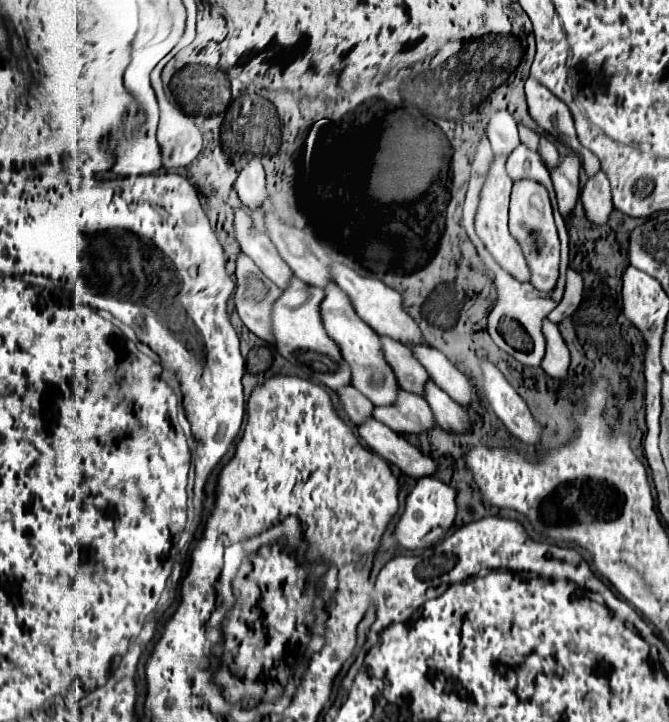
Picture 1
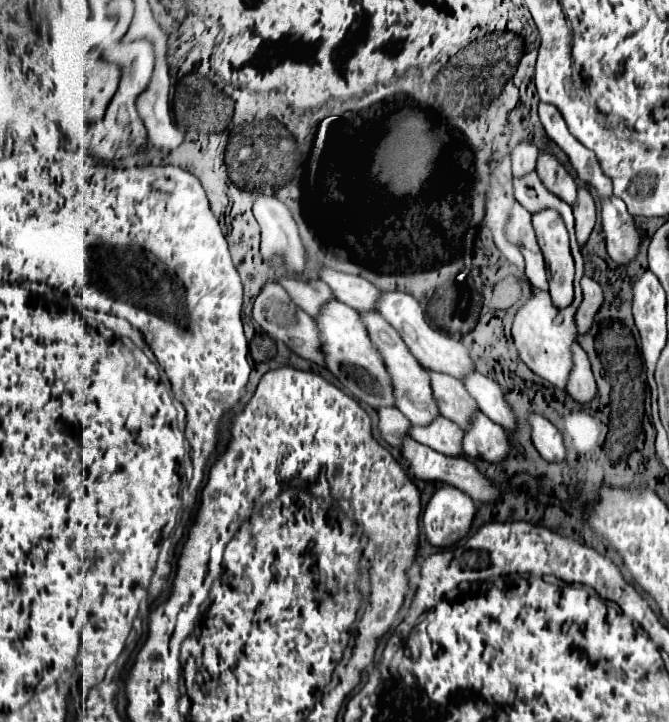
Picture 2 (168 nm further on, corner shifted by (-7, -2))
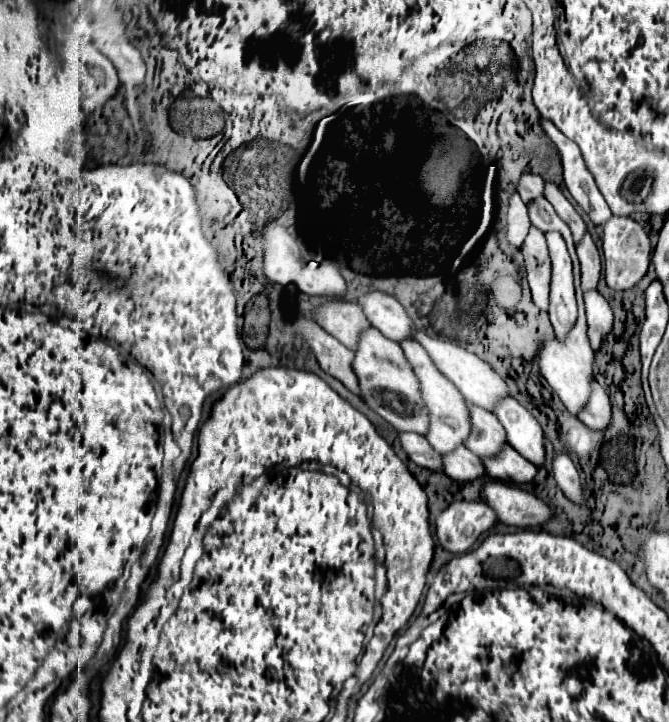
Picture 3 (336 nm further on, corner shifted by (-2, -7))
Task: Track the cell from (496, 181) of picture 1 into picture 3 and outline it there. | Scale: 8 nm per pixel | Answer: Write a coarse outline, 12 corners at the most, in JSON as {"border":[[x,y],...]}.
{"border":[[529,228],[521,246],[537,308],[549,306],[551,260],[545,236]]}

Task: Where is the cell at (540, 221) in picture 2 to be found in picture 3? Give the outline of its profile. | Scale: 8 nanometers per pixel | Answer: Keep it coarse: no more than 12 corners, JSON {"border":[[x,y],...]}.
{"border":[[559,232],[551,256],[549,318],[557,336],[577,320],[571,258]]}

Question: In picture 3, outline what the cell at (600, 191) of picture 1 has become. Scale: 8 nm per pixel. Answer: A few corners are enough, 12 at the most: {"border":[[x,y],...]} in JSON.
{"border":[[631,218],[603,224],[605,278],[633,288],[649,268],[647,232]]}

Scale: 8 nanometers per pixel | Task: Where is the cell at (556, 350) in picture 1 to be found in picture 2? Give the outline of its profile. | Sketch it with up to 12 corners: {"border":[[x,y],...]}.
{"border":[[574,345],[568,395],[586,405],[596,397],[588,355]]}

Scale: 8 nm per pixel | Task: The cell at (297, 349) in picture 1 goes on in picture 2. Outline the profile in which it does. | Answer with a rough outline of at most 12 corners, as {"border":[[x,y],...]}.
{"border":[[334,299],[316,321],[326,369],[358,401],[396,407],[360,313]]}

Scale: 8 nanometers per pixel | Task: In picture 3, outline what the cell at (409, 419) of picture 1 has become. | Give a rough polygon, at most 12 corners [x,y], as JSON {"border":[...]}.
{"border":[[465,446],[443,454],[443,472],[459,482],[485,476]]}

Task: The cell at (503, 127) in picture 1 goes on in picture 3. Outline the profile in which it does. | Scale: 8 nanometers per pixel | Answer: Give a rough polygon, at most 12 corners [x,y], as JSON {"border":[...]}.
{"border":[[523,172],[517,184],[521,200],[527,204],[543,196],[543,178]]}

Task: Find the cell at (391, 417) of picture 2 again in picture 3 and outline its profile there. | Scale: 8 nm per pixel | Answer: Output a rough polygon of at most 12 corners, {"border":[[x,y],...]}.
{"border":[[399,432],[411,462],[441,470],[441,454],[421,434]]}

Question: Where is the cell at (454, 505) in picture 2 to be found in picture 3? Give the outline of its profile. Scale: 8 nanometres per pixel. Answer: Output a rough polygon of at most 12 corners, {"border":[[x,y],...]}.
{"border":[[453,500],[435,520],[439,544],[465,554],[497,522],[481,500]]}

